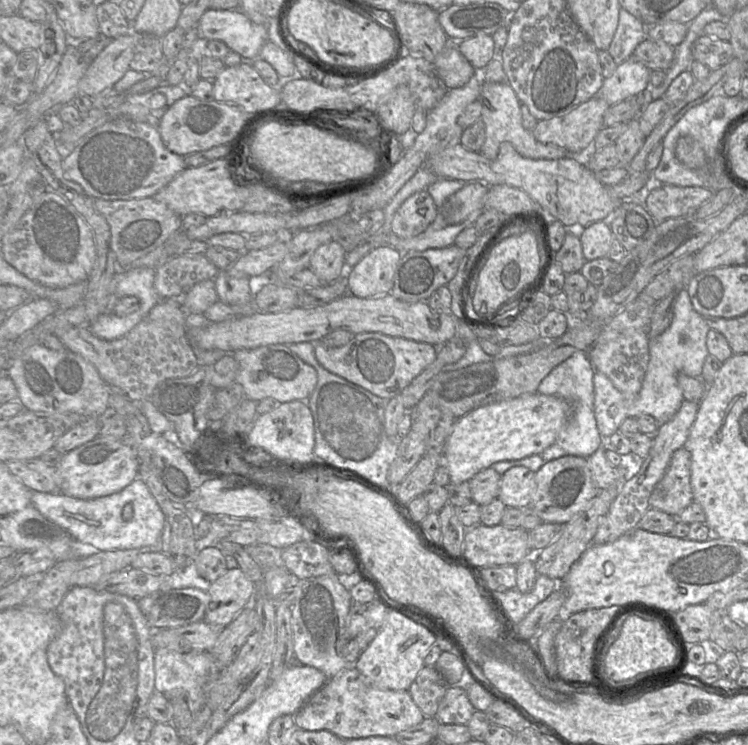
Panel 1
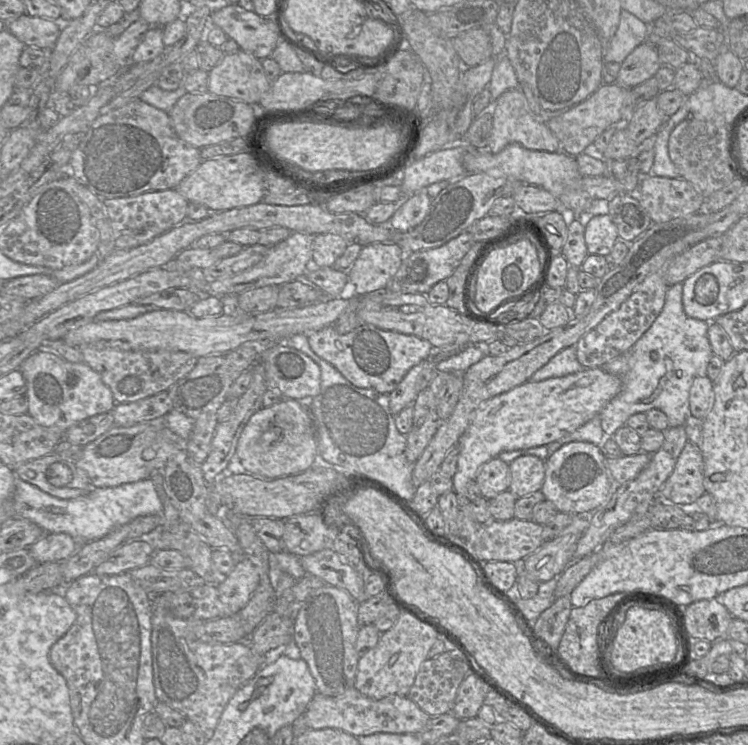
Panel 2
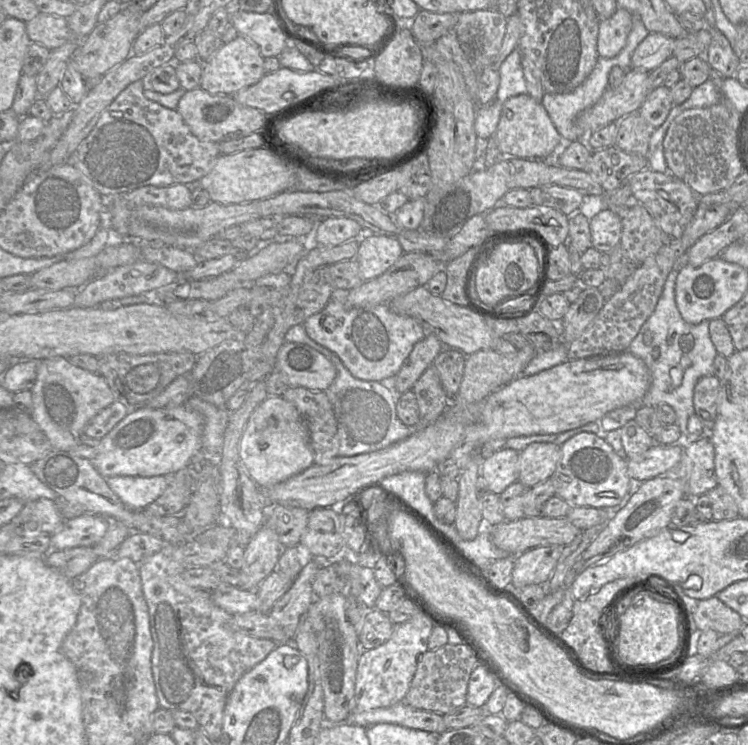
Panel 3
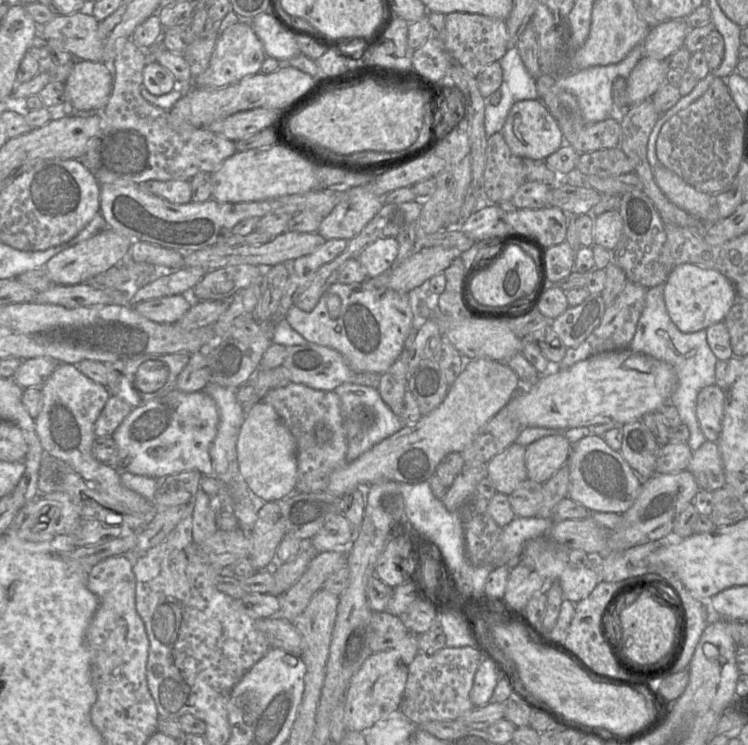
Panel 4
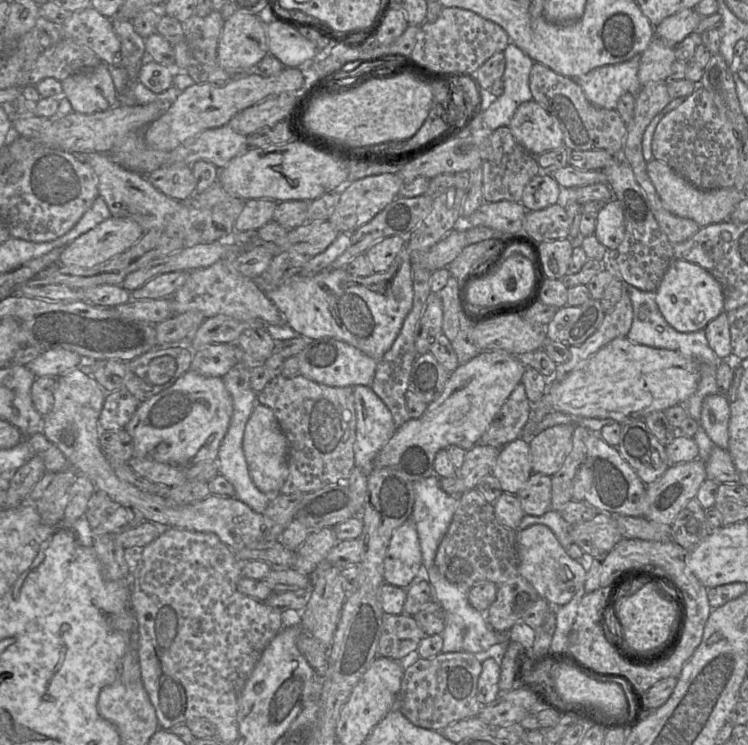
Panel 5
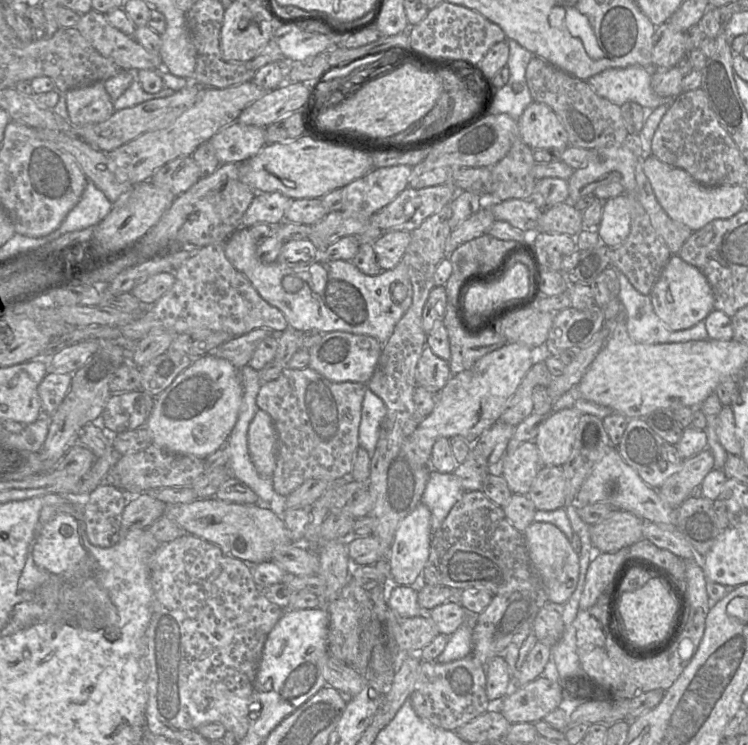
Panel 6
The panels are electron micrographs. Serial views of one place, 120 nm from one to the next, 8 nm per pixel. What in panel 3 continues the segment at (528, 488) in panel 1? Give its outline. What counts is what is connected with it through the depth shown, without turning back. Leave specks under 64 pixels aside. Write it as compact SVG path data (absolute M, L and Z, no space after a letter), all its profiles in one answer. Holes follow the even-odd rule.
M532 443L519 454L518 482L533 488L551 479L561 457L561 446Z

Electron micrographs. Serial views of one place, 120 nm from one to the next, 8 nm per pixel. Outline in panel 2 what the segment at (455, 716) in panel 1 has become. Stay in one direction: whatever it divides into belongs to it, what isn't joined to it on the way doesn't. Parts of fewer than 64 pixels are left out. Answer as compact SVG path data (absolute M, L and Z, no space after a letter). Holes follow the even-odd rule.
M471 672L459 685L451 713L459 720L476 717L484 704L487 686Z

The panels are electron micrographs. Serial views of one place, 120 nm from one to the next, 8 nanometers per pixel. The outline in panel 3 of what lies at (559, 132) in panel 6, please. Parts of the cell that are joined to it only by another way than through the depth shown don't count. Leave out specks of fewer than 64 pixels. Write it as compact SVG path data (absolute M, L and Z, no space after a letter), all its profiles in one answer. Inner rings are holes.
M528 94L517 95L505 101L494 137L498 149L504 156L521 159L543 160L561 141L561 136L543 106Z

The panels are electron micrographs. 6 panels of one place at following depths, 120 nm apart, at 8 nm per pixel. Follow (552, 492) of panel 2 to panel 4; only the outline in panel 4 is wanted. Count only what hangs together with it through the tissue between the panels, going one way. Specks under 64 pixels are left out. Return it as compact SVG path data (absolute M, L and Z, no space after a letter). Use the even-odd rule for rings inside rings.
M588 435L571 446L568 497L591 512L623 514L637 498L643 480L629 466L620 451L611 449L602 436Z

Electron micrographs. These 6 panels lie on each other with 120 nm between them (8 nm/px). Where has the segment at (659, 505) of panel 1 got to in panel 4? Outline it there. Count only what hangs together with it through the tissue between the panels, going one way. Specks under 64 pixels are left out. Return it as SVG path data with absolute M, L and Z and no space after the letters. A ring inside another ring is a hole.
M706 440L693 451L687 469L694 475L699 489L715 491L726 485L724 462L716 441Z

